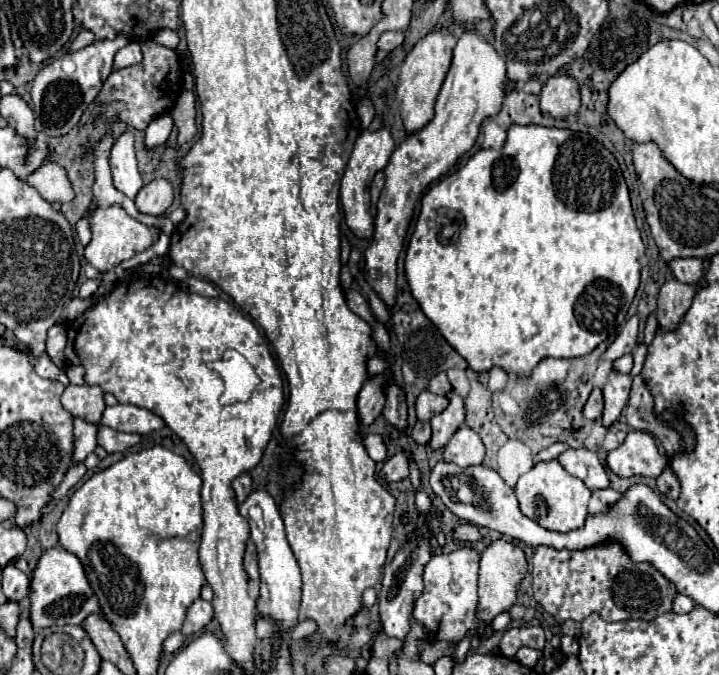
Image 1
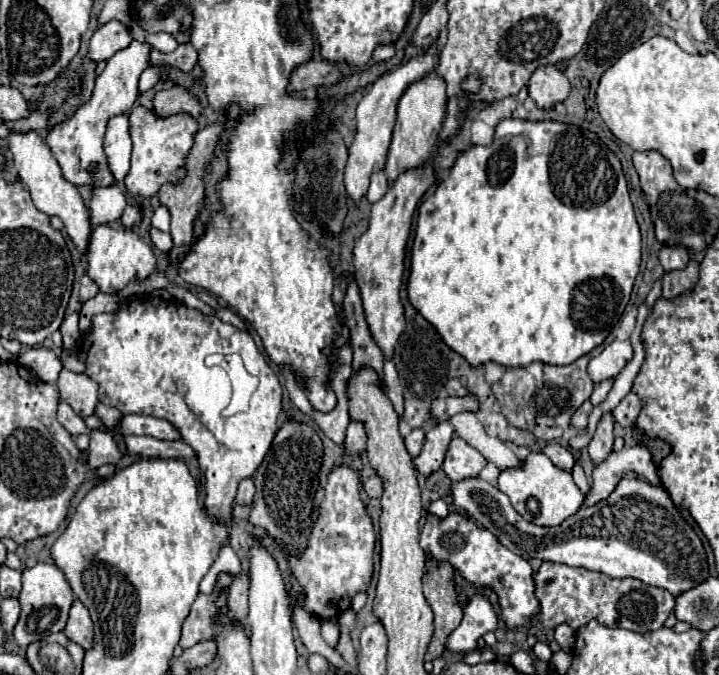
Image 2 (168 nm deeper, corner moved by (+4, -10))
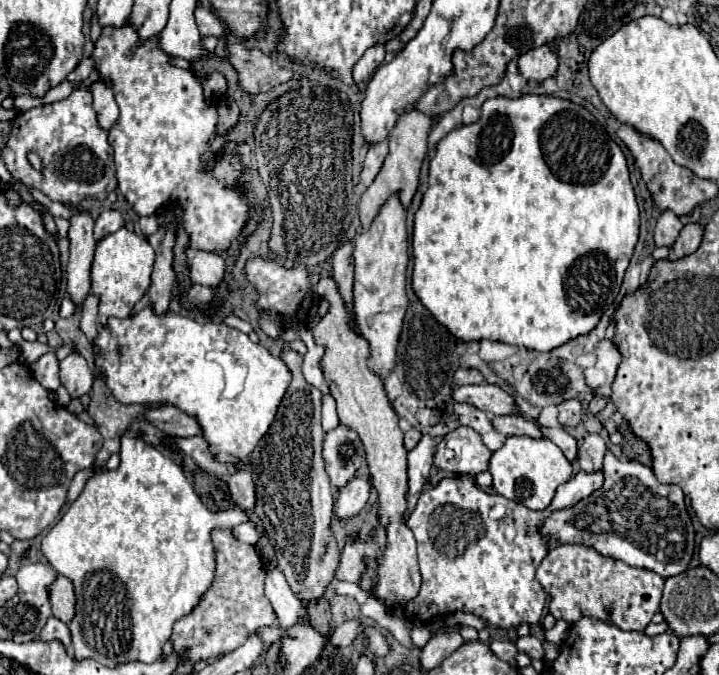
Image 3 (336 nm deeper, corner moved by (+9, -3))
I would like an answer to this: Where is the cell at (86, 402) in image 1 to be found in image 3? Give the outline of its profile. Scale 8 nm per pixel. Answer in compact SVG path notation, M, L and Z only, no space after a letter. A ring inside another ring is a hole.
M73 351L61 361L61 383L67 387L73 399L81 397L83 393L89 393L93 379L93 371L81 353Z

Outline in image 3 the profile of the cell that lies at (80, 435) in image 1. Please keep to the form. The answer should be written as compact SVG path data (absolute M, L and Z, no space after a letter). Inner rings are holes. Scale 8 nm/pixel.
M45 353L41 359L37 359L31 365L31 375L45 387L45 389L57 389L59 383L59 359L55 353Z

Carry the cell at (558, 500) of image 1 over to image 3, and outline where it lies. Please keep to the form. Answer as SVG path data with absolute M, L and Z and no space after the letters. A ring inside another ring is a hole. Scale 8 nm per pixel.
M525 435L507 437L503 447L493 453L489 461L489 471L493 475L493 489L497 493L535 511L547 507L557 487L571 479L571 463L565 459L563 451L553 441L545 437L533 439Z

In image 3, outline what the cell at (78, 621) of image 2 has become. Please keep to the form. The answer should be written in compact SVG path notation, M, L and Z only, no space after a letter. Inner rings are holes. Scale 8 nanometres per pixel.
M57 575L57 579L49 585L49 601L53 615L65 623L69 623L75 615L75 593L71 587L71 581L63 575Z

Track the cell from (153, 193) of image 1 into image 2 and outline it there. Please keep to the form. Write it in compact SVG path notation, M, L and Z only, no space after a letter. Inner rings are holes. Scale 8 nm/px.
M126 206L126 210L124 210L124 214L122 214L122 224L126 226L126 228L136 228L140 222L142 222L142 210L138 208L138 206Z

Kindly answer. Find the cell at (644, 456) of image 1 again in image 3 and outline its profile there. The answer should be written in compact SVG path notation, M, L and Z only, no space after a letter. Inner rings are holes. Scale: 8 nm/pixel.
M579 471L573 479L557 487L551 505L541 511L531 511L499 493L491 495L481 491L475 483L475 475L445 477L437 487L423 491L417 507L405 519L405 525L413 531L417 541L423 577L419 593L407 601L409 619L429 625L443 619L439 615L471 611L501 629L519 627L523 623L539 625L547 593L535 579L535 569L549 553L549 539L541 535L541 527L551 513L577 505L601 485L601 471L595 475ZM495 505L503 505L505 515L513 519L517 529L515 541L507 541L501 531L501 519L491 517Z

